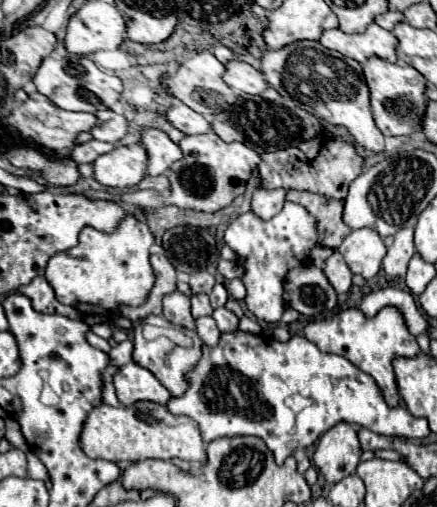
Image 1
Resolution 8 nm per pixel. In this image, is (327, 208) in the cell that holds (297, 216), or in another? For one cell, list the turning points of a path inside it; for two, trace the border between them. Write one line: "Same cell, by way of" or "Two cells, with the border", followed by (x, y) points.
Two cells, with the border (286, 200), (300, 203), (304, 208), (307, 208), (307, 211), (312, 216), (316, 217), (318, 221), (318, 244)

